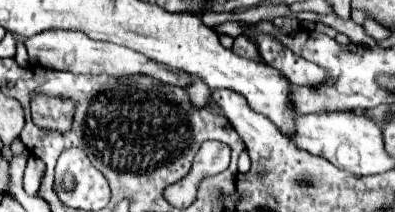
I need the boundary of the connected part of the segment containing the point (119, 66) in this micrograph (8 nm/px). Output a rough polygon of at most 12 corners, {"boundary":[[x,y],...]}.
{"boundary":[[71,30],[25,40],[31,64],[73,74],[145,74],[189,88],[143,54]]}

